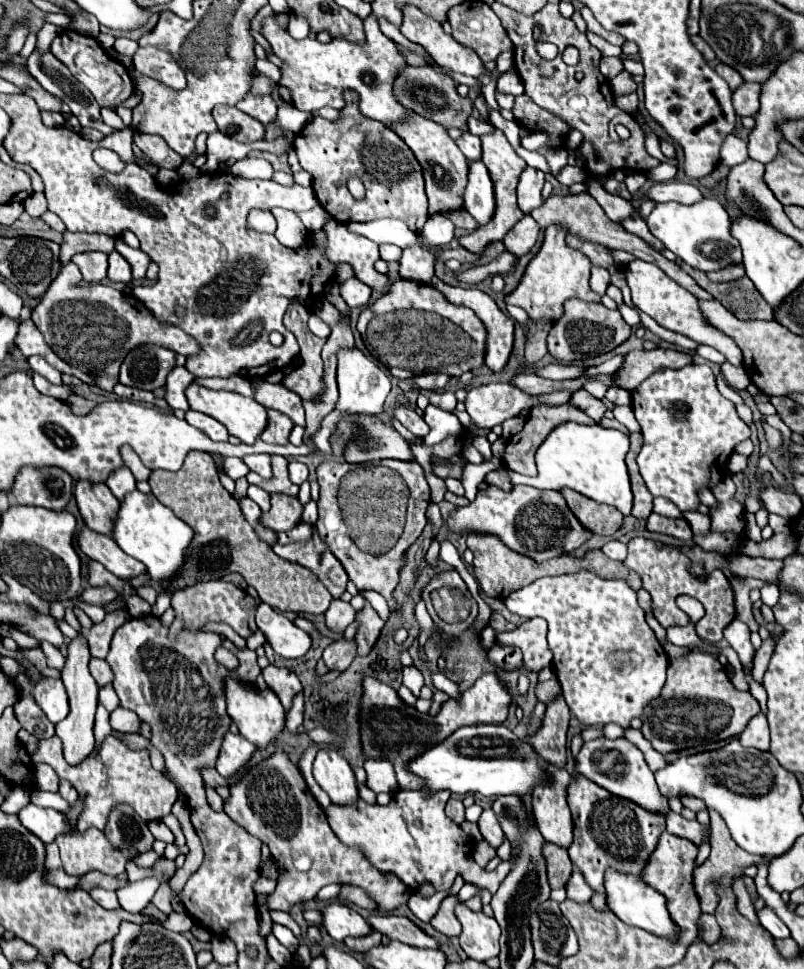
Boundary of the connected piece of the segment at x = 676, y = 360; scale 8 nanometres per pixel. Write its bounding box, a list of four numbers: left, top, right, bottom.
[618,347,694,391]

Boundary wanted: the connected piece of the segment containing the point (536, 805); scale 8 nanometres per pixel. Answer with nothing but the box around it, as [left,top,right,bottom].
[532,767,572,847]

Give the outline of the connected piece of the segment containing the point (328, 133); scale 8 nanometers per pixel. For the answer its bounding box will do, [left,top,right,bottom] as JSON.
[294,95,436,283]

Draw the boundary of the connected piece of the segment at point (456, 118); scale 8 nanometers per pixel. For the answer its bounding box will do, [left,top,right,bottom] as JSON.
[394,67,472,131]

